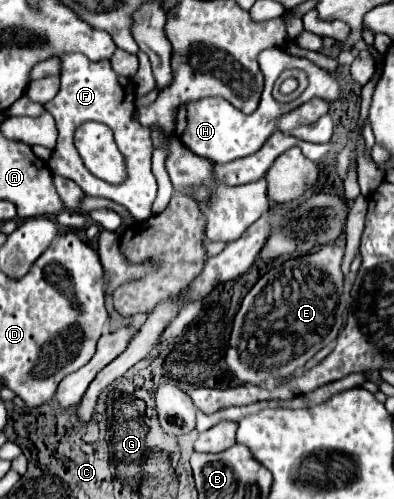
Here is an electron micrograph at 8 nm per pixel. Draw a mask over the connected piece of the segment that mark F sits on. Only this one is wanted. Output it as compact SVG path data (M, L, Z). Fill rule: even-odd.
M72 52L72 54L60 56L60 66L62 66L60 68L60 90L50 102L42 104L44 110L48 110L54 116L56 126L58 126L57 144L53 150L54 154L50 158L52 172L74 180L88 196L108 198L108 200L124 206L136 220L148 220L152 216L152 204L158 194L158 184L152 174L154 146L152 146L150 130L140 126L134 120L134 98L126 96L124 88L118 82L116 72L110 66L110 60L92 62L84 54ZM88 120L108 124L108 128L114 132L118 150L122 152L122 156L126 160L126 180L124 182L120 182L120 184L102 182L100 178L90 174L84 164L80 164L80 154L72 140L74 140L76 128Z

